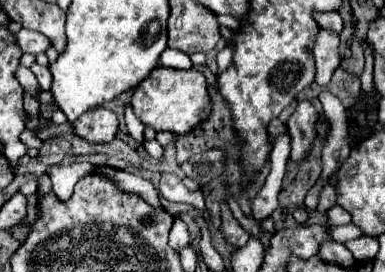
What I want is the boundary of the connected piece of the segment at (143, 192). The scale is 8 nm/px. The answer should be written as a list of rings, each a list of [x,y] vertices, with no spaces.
[[[99,167],[97,173],[103,173],[107,177],[111,177],[123,191],[131,191],[141,195],[153,209],[161,209],[161,201],[159,201],[159,191],[153,187],[151,181],[143,179],[141,173],[127,173],[127,171],[115,171],[111,167]]]

